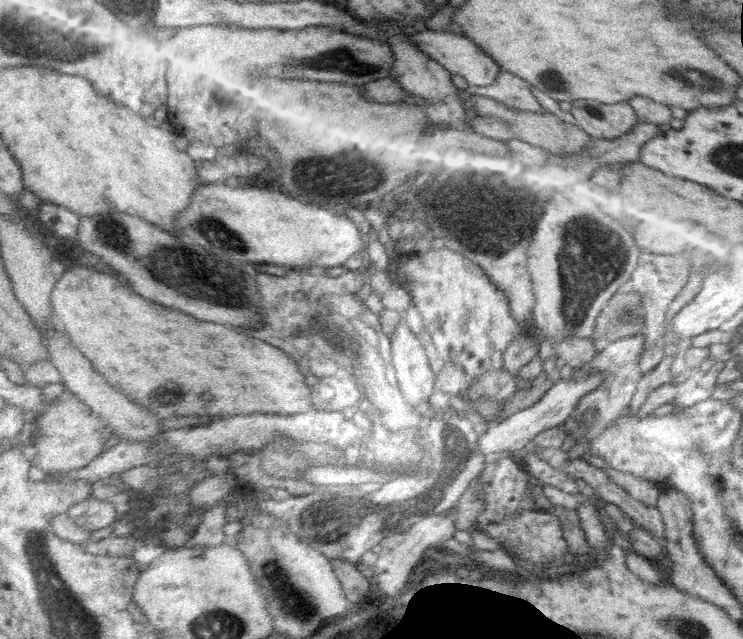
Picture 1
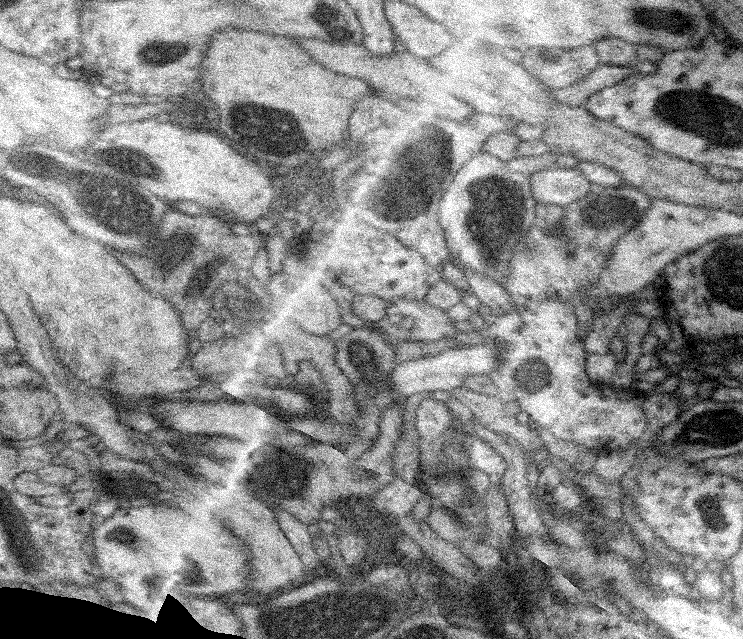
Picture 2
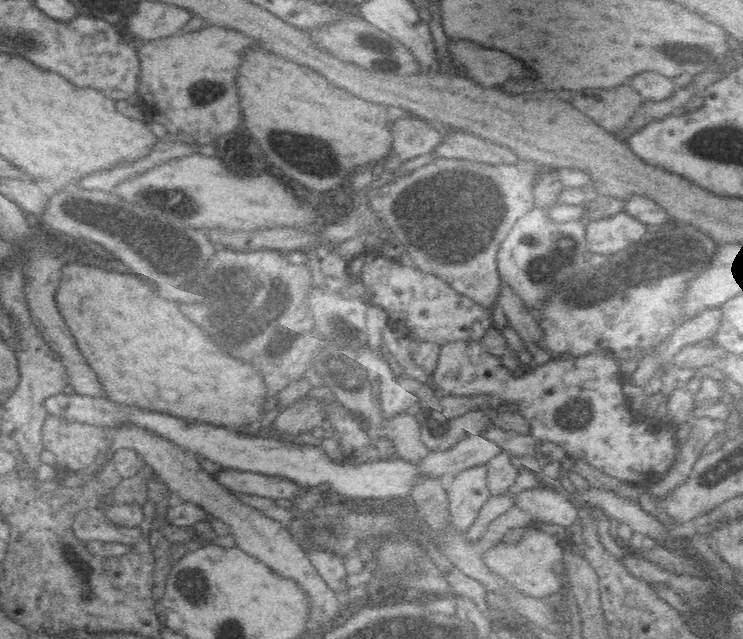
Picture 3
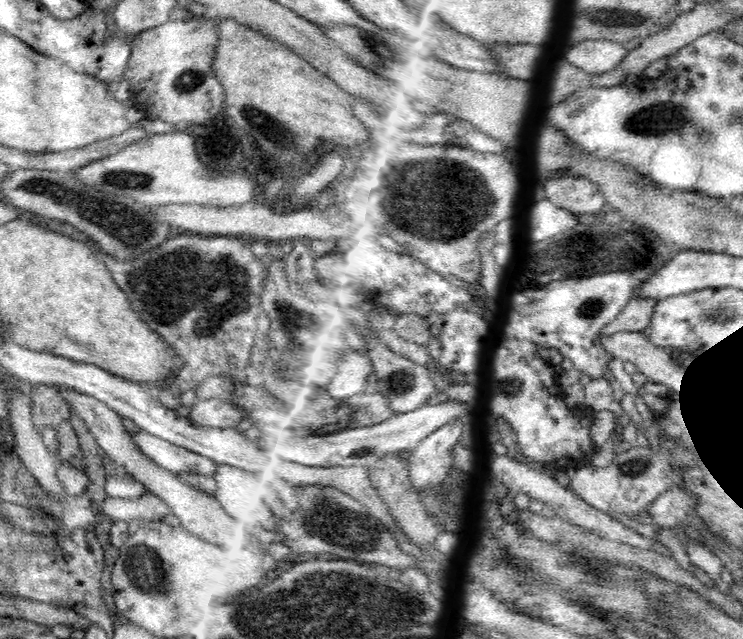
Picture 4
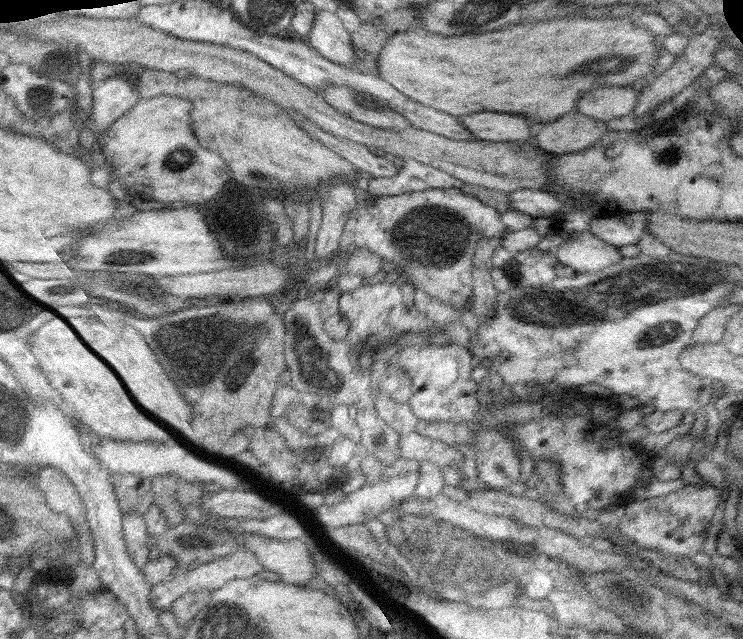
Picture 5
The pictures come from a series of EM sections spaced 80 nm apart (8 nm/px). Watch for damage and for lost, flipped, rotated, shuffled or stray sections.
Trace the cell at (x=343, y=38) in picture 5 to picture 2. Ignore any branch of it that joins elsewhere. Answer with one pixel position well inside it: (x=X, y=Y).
(x=378, y=37)

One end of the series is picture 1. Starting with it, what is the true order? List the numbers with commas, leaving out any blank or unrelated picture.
1, 2, 3, 4, 5

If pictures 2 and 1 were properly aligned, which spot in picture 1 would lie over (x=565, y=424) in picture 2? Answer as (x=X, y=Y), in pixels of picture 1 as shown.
(x=619, y=457)

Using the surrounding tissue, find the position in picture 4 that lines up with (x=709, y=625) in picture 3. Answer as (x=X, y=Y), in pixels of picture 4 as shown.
(x=623, y=603)

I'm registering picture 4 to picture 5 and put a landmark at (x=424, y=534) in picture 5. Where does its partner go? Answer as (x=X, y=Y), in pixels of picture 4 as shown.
(x=423, y=477)

